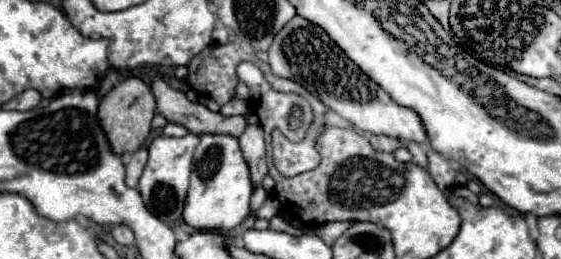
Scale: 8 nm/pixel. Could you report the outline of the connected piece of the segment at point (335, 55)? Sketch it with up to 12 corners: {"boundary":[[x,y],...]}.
{"boundary":[[294,16],[274,36],[276,76],[364,132],[428,142],[320,26]]}

